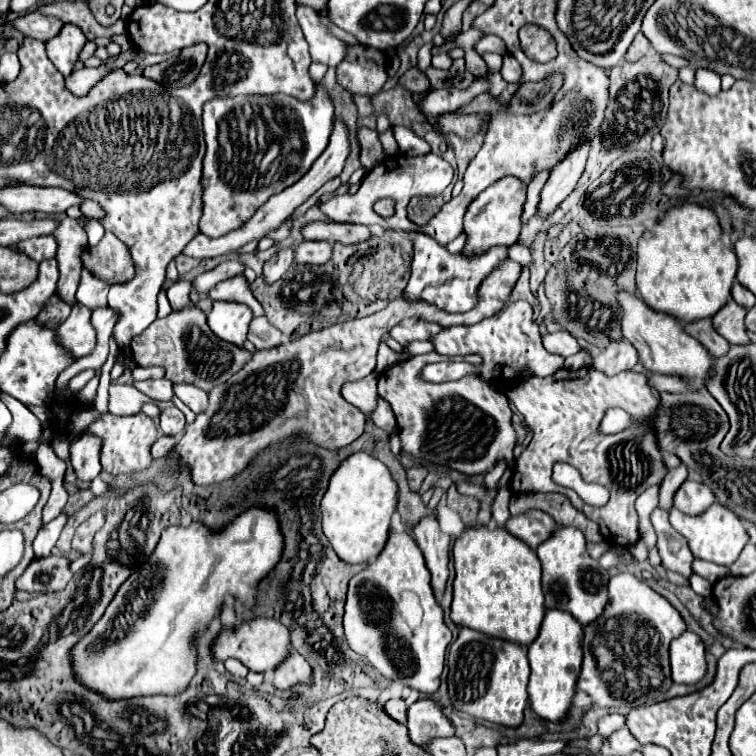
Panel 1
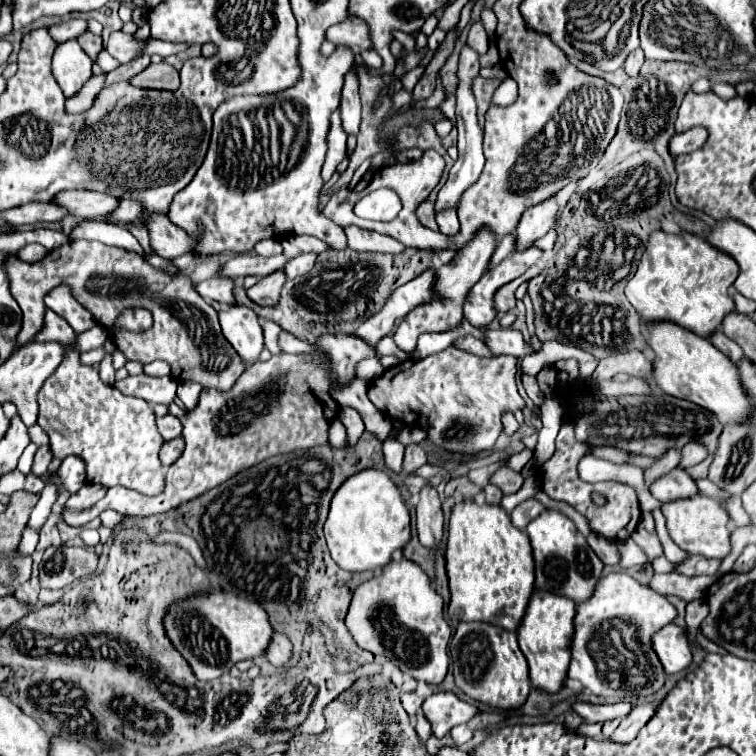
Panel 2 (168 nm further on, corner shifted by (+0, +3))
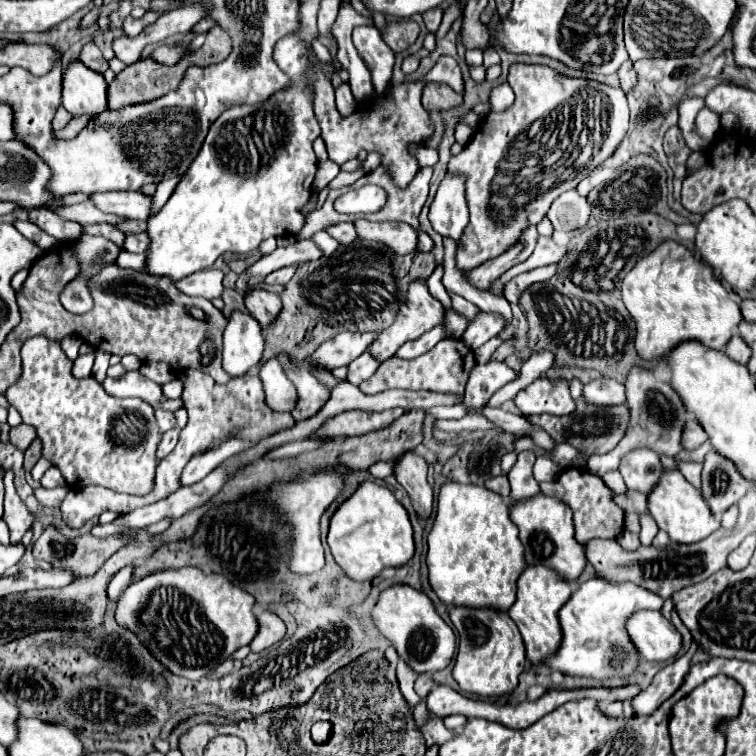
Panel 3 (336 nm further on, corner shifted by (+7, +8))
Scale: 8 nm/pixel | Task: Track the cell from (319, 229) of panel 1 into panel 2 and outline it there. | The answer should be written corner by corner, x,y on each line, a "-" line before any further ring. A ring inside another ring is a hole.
355,225
345,227
349,247
353,251
381,251
381,253
401,253
405,245
389,235
379,235
375,231
367,231

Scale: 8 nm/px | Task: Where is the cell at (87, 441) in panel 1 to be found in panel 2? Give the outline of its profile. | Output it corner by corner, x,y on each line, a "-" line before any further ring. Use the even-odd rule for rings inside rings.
67,457
63,459
57,477
63,485
63,489
67,489
69,493
79,491
85,485
85,477
83,477
83,461
79,461
77,457

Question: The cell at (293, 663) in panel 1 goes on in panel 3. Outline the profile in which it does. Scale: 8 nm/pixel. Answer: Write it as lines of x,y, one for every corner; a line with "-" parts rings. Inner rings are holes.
258,612
258,634
256,638
250,642
252,652
264,652
268,648
272,648
274,644
278,644
284,634
286,634
286,626
284,622
272,614
272,612

